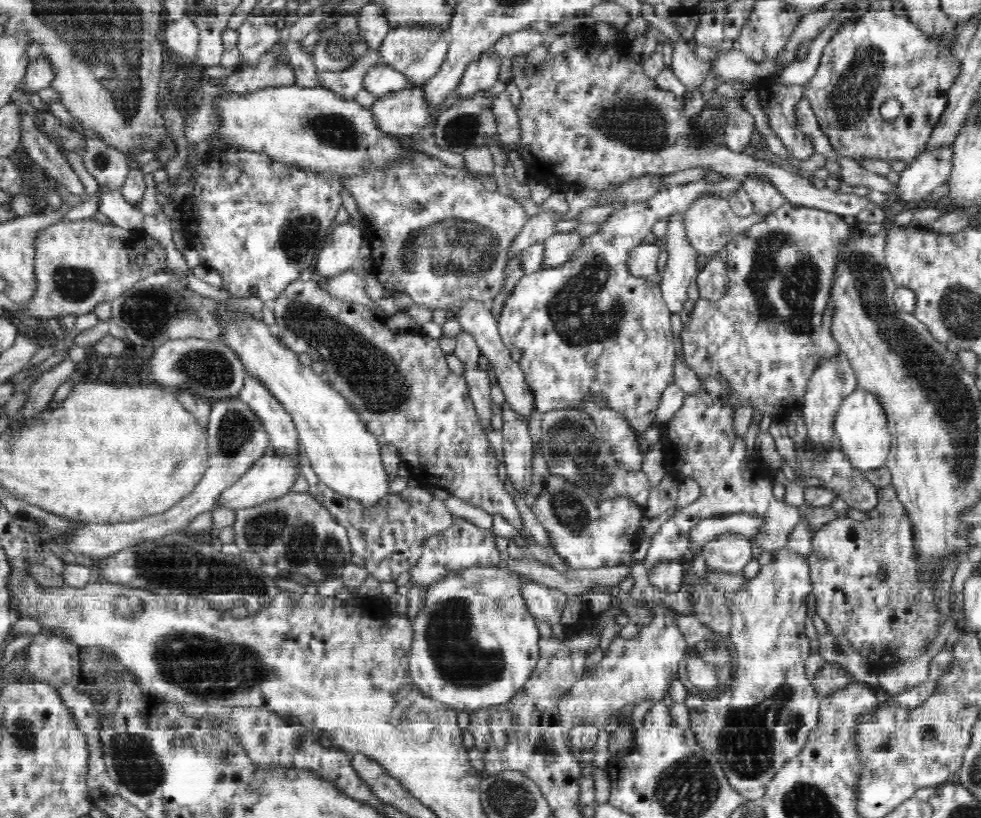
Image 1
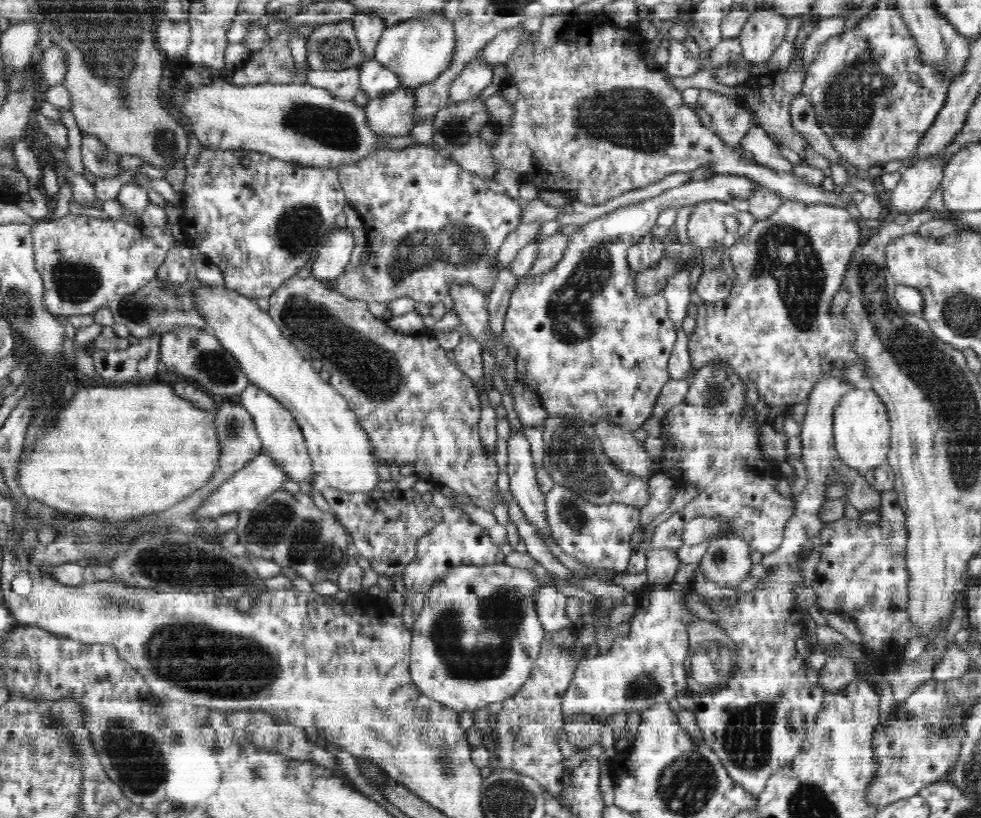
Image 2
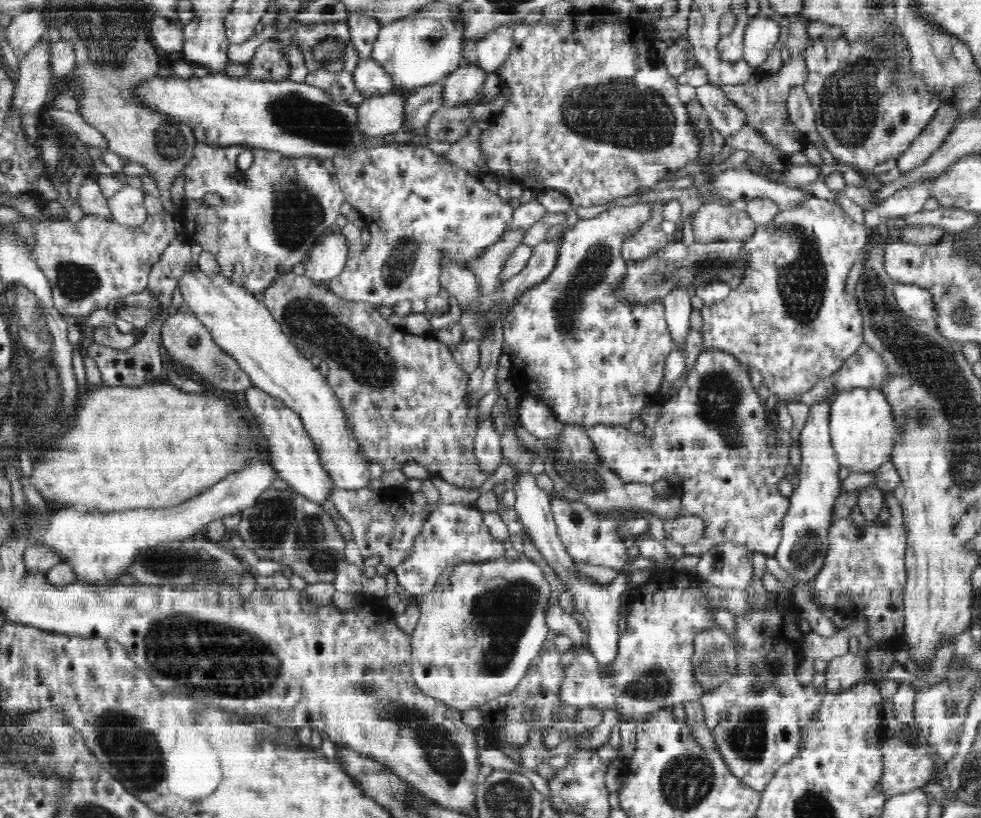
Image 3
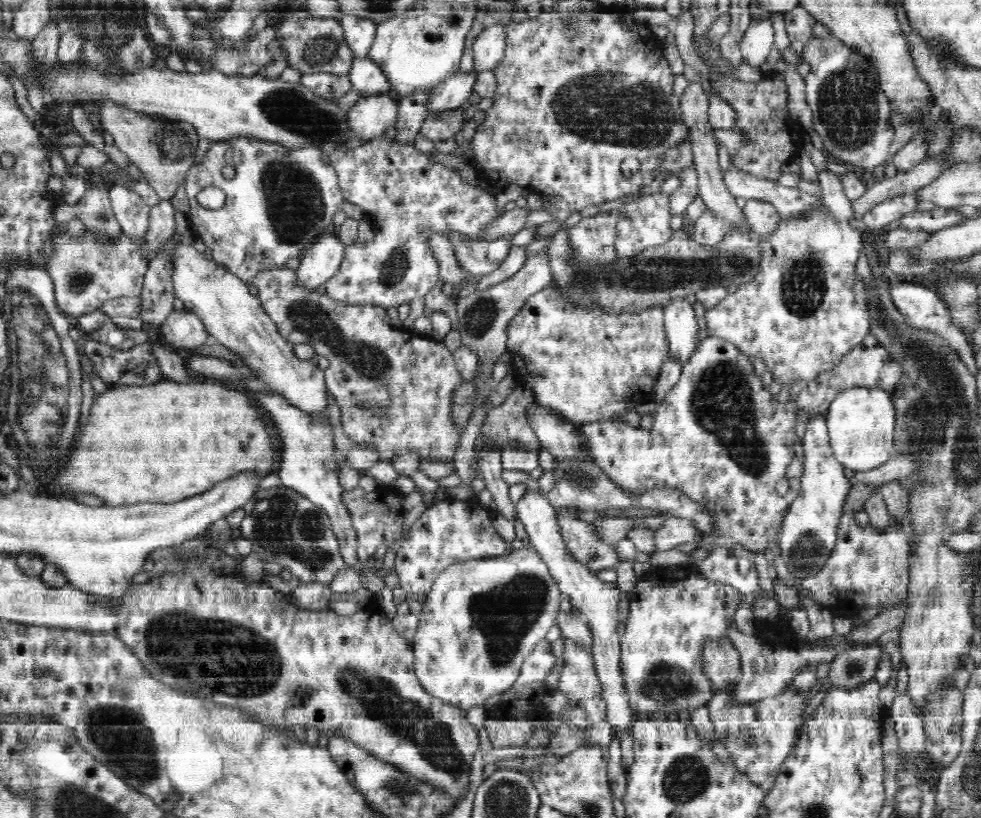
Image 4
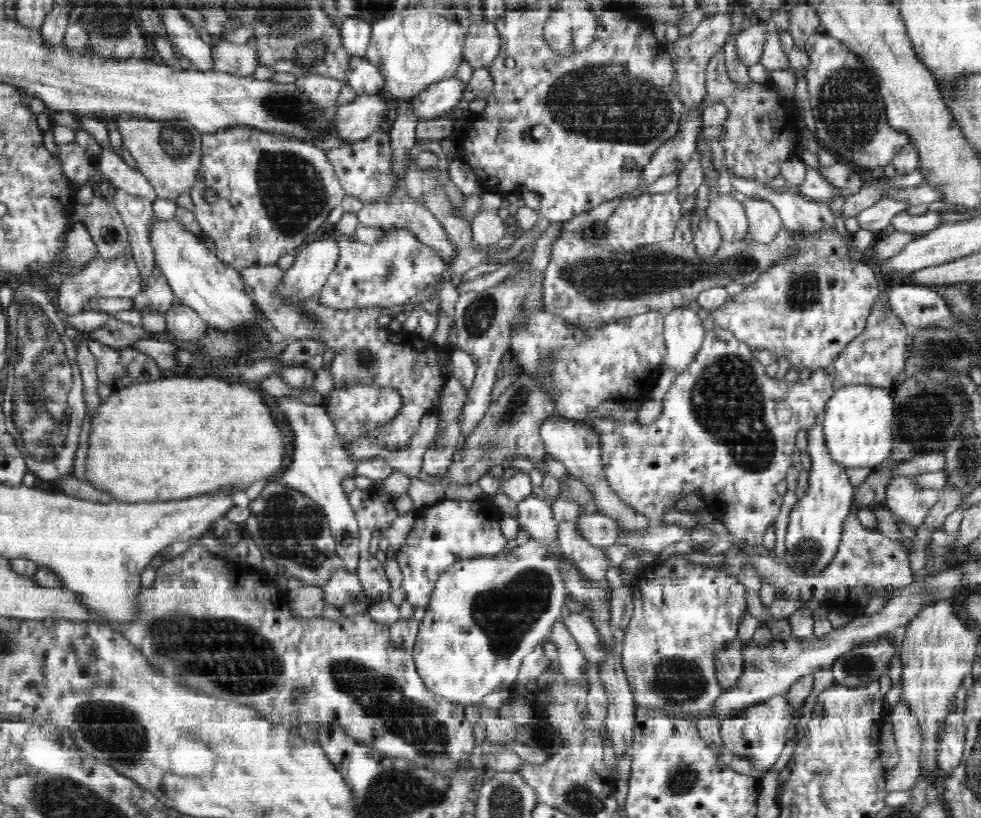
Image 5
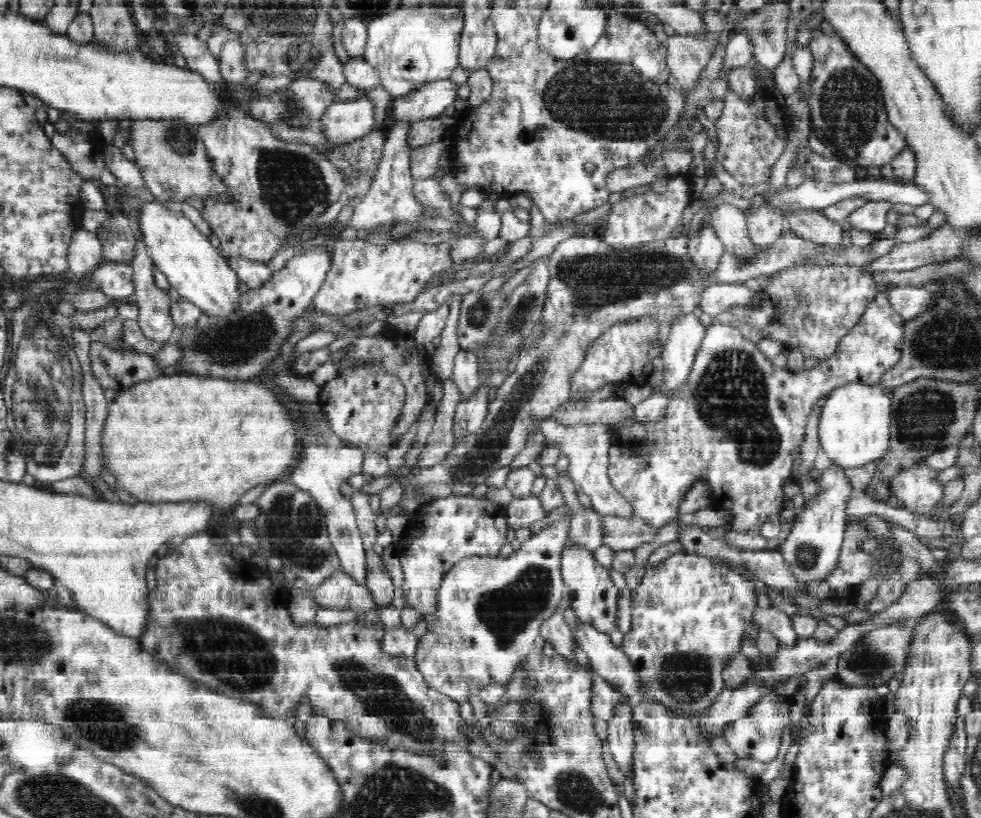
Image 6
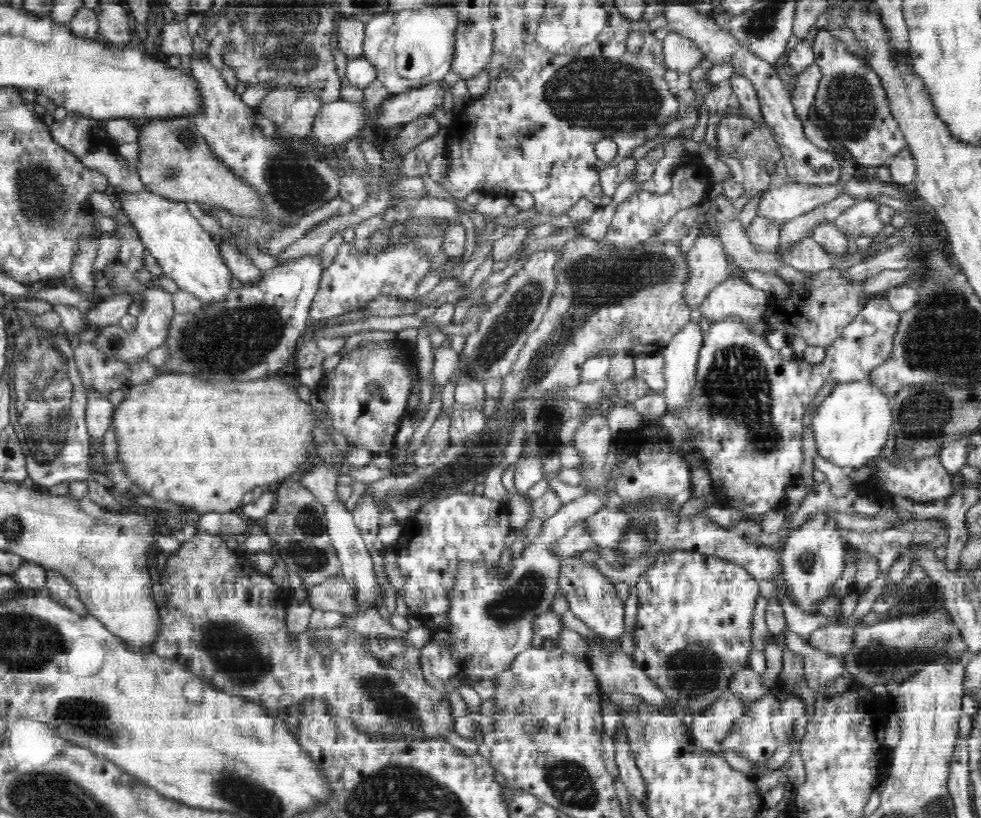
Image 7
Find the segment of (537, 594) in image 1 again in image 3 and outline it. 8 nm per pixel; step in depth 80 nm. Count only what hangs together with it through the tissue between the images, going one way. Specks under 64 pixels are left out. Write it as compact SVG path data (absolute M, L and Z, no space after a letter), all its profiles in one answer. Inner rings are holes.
M556 593L552 596L551 603L548 604L548 610L546 612L548 631L556 635L566 635L572 639L574 644L588 642L589 634L582 631L576 618L572 613L564 611L559 602L560 598Z

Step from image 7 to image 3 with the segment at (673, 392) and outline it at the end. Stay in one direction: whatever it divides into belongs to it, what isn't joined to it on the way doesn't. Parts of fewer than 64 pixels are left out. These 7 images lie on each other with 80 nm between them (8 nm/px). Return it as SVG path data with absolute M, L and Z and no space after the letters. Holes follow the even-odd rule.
M676 287L662 299L674 347L685 349L685 340L690 328L690 313L693 310L690 298L686 287Z

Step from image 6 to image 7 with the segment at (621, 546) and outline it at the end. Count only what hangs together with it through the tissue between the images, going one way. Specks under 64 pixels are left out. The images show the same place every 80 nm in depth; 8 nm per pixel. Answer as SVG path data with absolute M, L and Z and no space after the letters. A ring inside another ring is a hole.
M602 507L596 514L586 518L586 532L592 535L597 547L616 550L624 528L628 528L628 515L615 508Z

